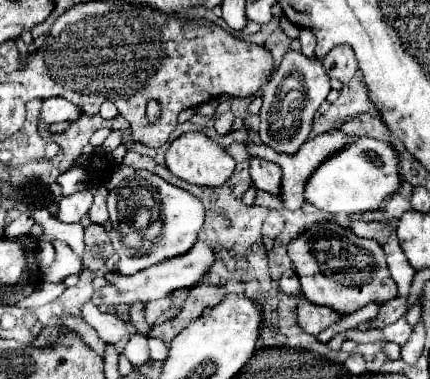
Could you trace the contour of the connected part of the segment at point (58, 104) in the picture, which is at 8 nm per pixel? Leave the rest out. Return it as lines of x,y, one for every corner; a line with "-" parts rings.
48,98
42,104
40,120
44,124
52,124
52,122
74,122
80,116
82,116
82,112
78,110
78,106
74,106
72,102
66,102
66,98

